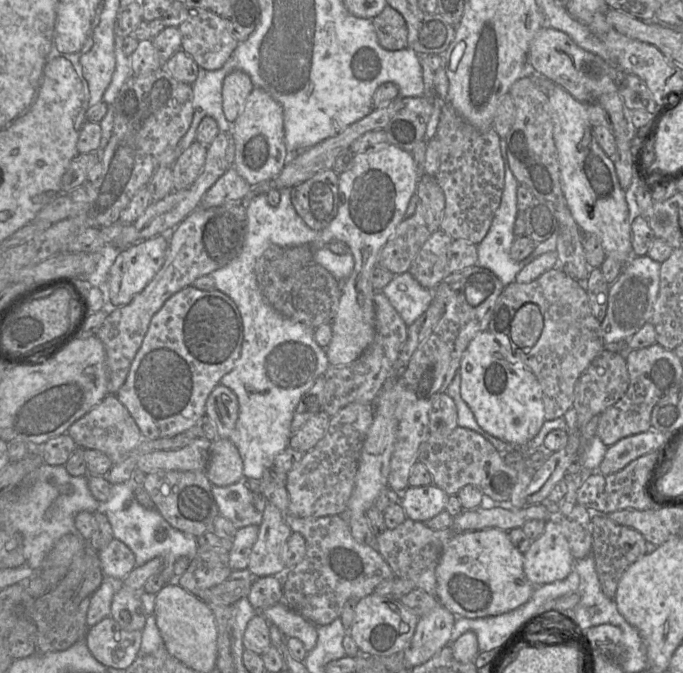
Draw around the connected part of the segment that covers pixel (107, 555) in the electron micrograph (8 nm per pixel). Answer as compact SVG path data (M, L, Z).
M115 538L98 553L106 580L123 580L135 567L133 552Z

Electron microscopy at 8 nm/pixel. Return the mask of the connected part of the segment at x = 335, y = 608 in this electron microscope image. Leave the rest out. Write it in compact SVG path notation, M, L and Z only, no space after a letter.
M261 479L260 490L268 502L282 511L292 532L300 533L306 541L303 560L282 575L283 601L316 626L338 618L348 599L370 595L382 581L396 577L374 545L361 544L353 538L346 517L297 517L288 512L290 500L285 485Z

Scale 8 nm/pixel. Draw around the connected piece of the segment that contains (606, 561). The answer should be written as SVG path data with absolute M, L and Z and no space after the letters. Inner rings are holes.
M592 513L592 555L603 593L615 599L618 583L623 573L646 553L646 540L633 528L619 525L605 514Z

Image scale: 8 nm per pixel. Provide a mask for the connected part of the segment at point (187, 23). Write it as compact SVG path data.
M189 9L187 18L178 29L181 33L181 50L205 70L221 68L238 45L227 21L210 10Z

